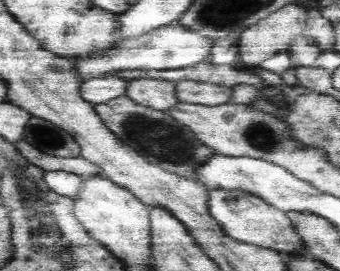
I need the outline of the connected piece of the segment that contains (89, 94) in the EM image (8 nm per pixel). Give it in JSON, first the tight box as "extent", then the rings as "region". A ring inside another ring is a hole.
{"extent":[82,76,132,103],"region":[[[116,76],[88,78],[82,86],[82,98],[90,103],[100,103],[125,95],[132,80]]]}

